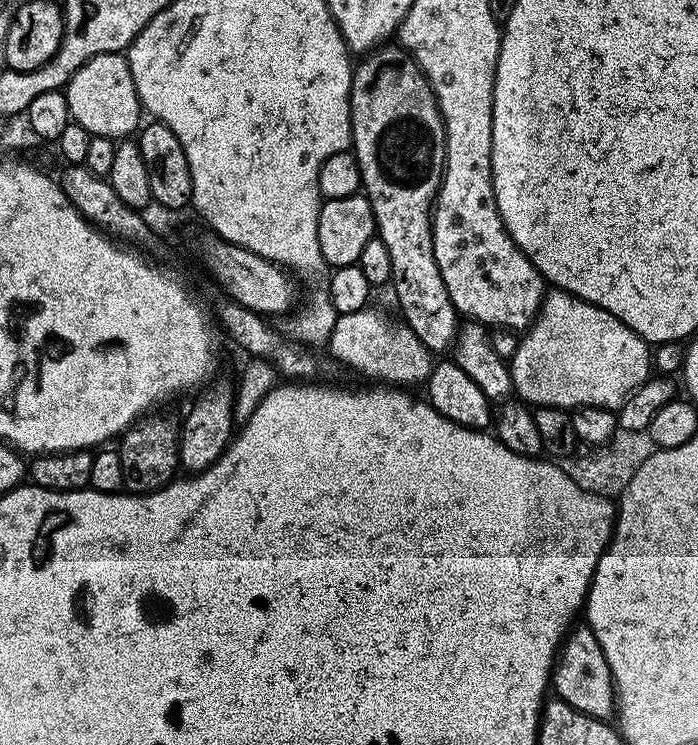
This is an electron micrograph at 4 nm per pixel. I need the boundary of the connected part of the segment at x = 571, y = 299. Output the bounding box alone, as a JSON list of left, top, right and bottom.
[510,288,654,410]

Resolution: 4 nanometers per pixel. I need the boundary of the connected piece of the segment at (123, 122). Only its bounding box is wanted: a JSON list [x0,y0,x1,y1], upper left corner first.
[66,52,142,138]

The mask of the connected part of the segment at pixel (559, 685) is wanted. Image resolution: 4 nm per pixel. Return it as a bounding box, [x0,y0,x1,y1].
[550,626,617,721]

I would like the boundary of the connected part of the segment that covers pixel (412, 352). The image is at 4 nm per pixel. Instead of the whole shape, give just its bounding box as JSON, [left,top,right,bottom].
[326,306,433,386]

